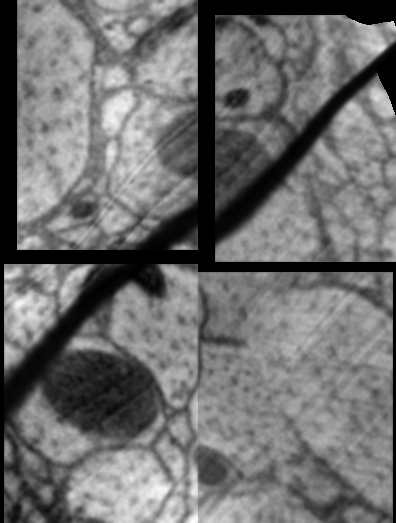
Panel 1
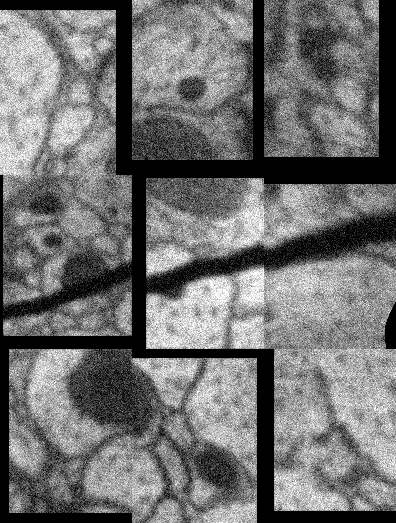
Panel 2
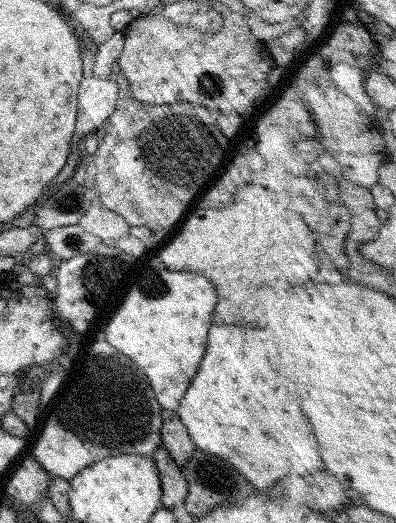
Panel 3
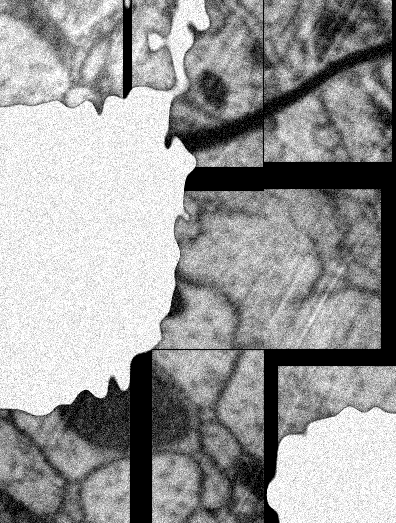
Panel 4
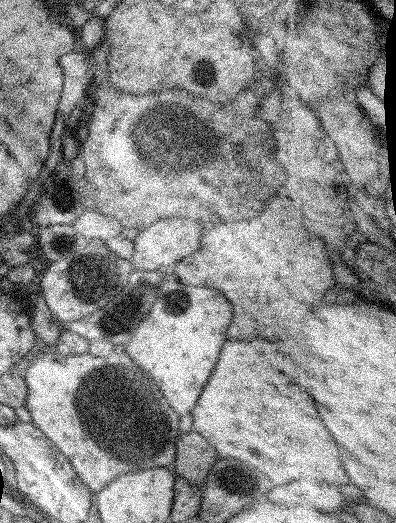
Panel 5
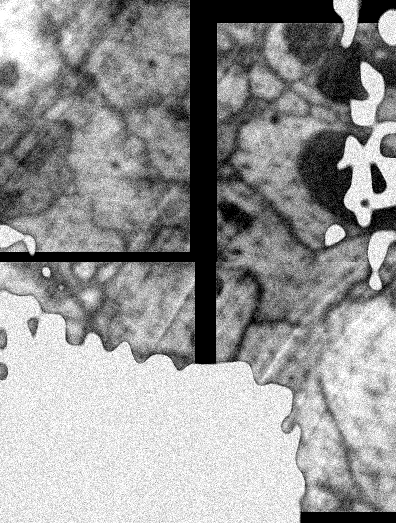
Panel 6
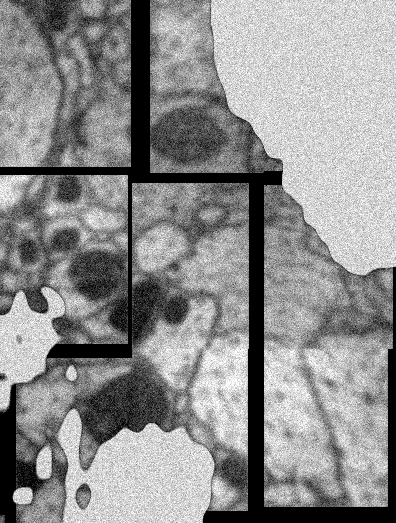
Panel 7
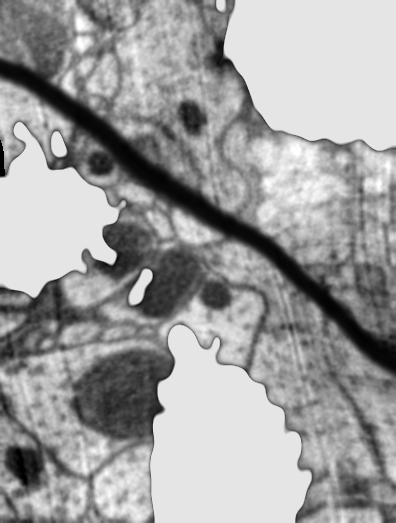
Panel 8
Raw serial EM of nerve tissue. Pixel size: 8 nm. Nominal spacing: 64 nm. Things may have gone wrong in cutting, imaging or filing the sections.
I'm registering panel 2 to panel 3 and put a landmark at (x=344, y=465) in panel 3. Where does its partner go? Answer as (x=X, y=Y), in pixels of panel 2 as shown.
(x=353, y=429)

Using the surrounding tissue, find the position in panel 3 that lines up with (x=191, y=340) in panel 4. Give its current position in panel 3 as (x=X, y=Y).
(x=175, y=321)

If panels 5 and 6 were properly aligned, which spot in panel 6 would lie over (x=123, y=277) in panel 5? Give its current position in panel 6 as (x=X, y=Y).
(x=331, y=40)

